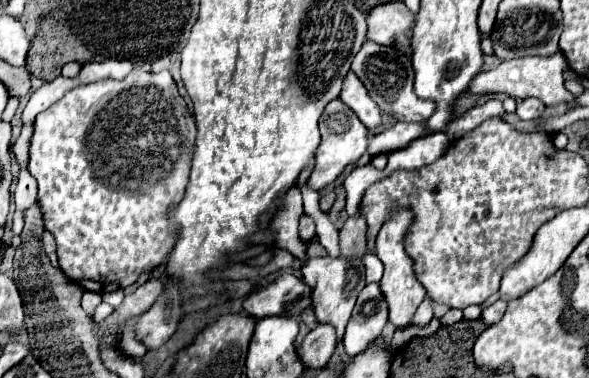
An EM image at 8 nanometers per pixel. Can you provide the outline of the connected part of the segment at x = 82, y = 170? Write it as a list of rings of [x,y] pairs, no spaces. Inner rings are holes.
[[[162,70],[158,74],[146,72],[144,78],[136,78],[136,80],[128,82],[126,86],[122,86],[120,90],[118,88],[112,90],[112,88],[114,88],[114,80],[98,80],[98,82],[90,82],[90,84],[80,84],[80,86],[68,90],[48,110],[40,112],[36,116],[34,136],[30,140],[30,164],[28,164],[30,174],[38,182],[38,204],[42,208],[44,228],[48,232],[52,232],[52,236],[56,240],[56,252],[58,252],[58,262],[60,262],[62,272],[70,280],[80,284],[82,288],[86,288],[90,292],[98,292],[98,294],[114,292],[118,288],[126,288],[126,286],[134,284],[144,270],[160,266],[164,262],[164,258],[168,258],[168,254],[172,252],[172,248],[176,244],[176,236],[178,236],[176,234],[178,226],[168,218],[168,212],[184,196],[184,190],[186,190],[186,184],[188,184],[188,174],[190,174],[190,160],[192,160],[192,154],[194,154],[194,138],[196,138],[196,130],[190,124],[190,116],[186,118],[188,106],[186,106],[184,98],[178,94],[176,82],[172,80],[168,70]]]

